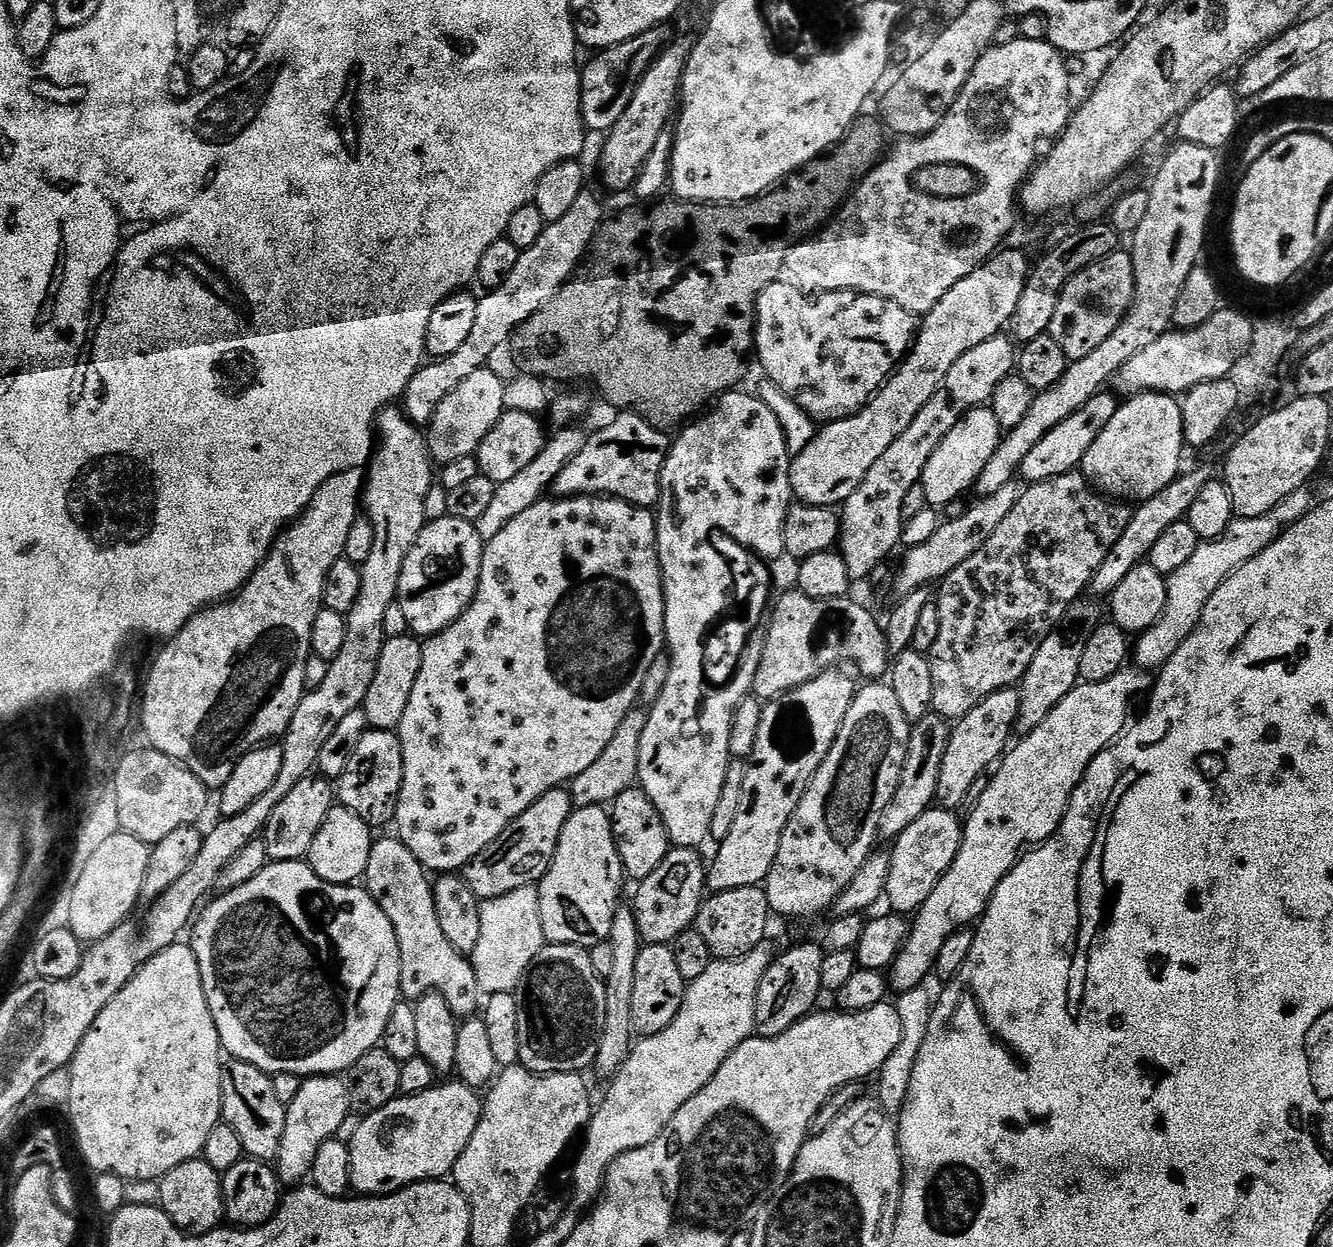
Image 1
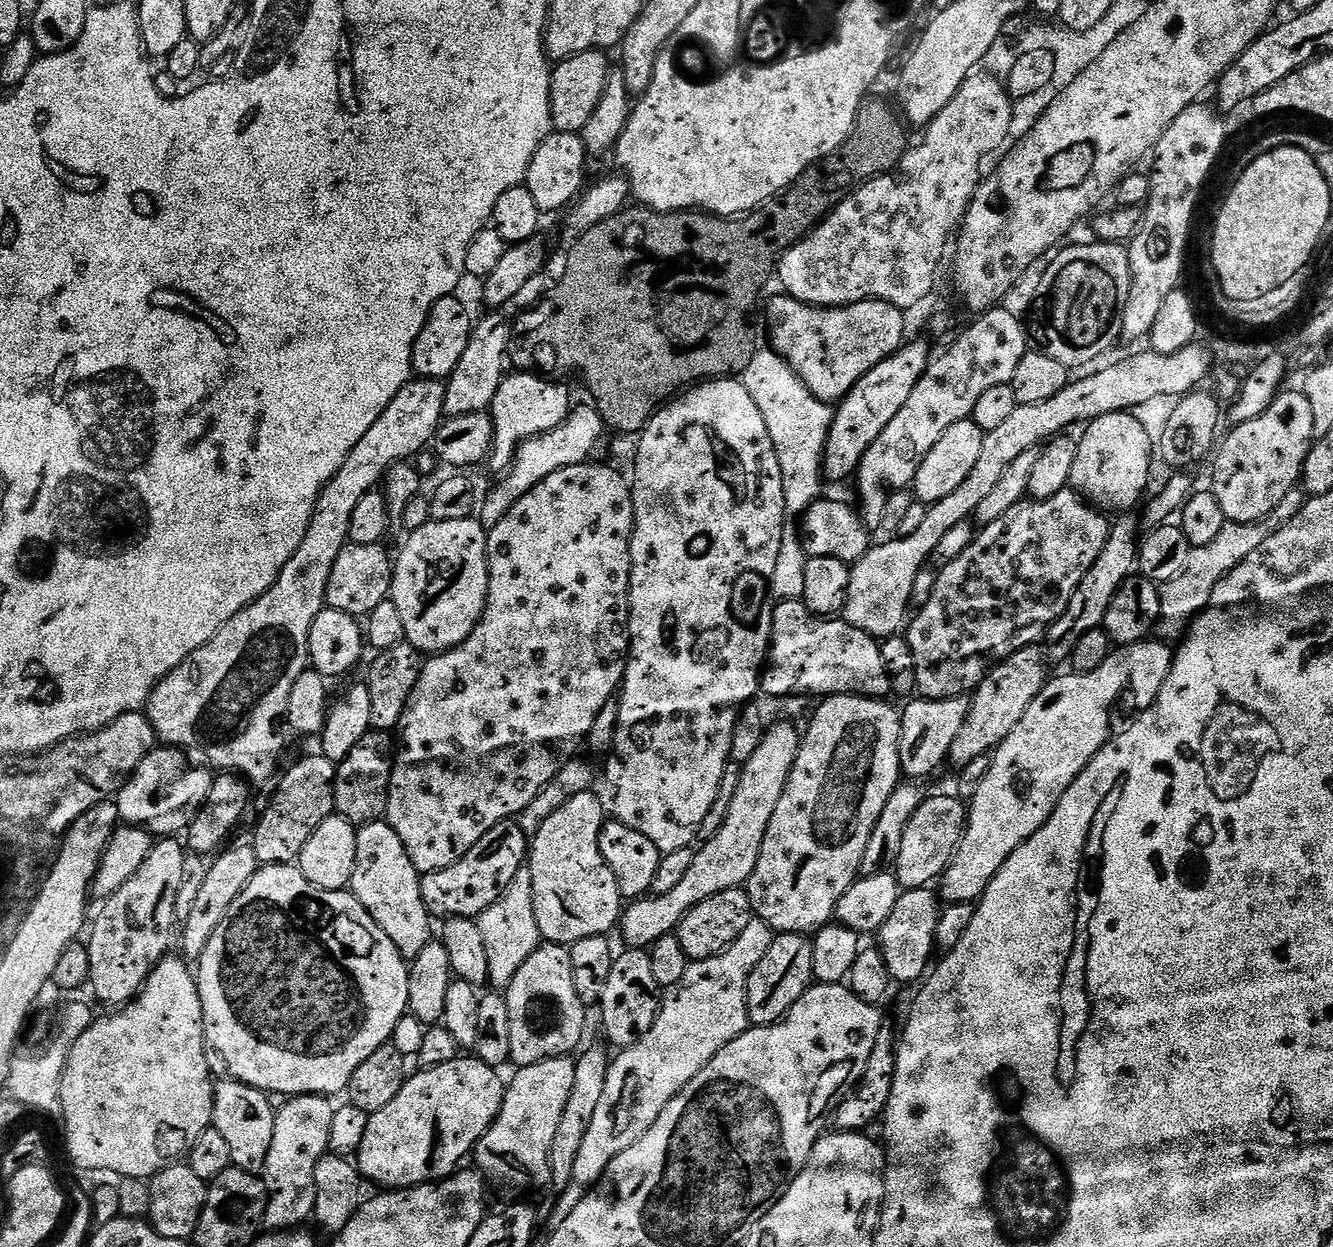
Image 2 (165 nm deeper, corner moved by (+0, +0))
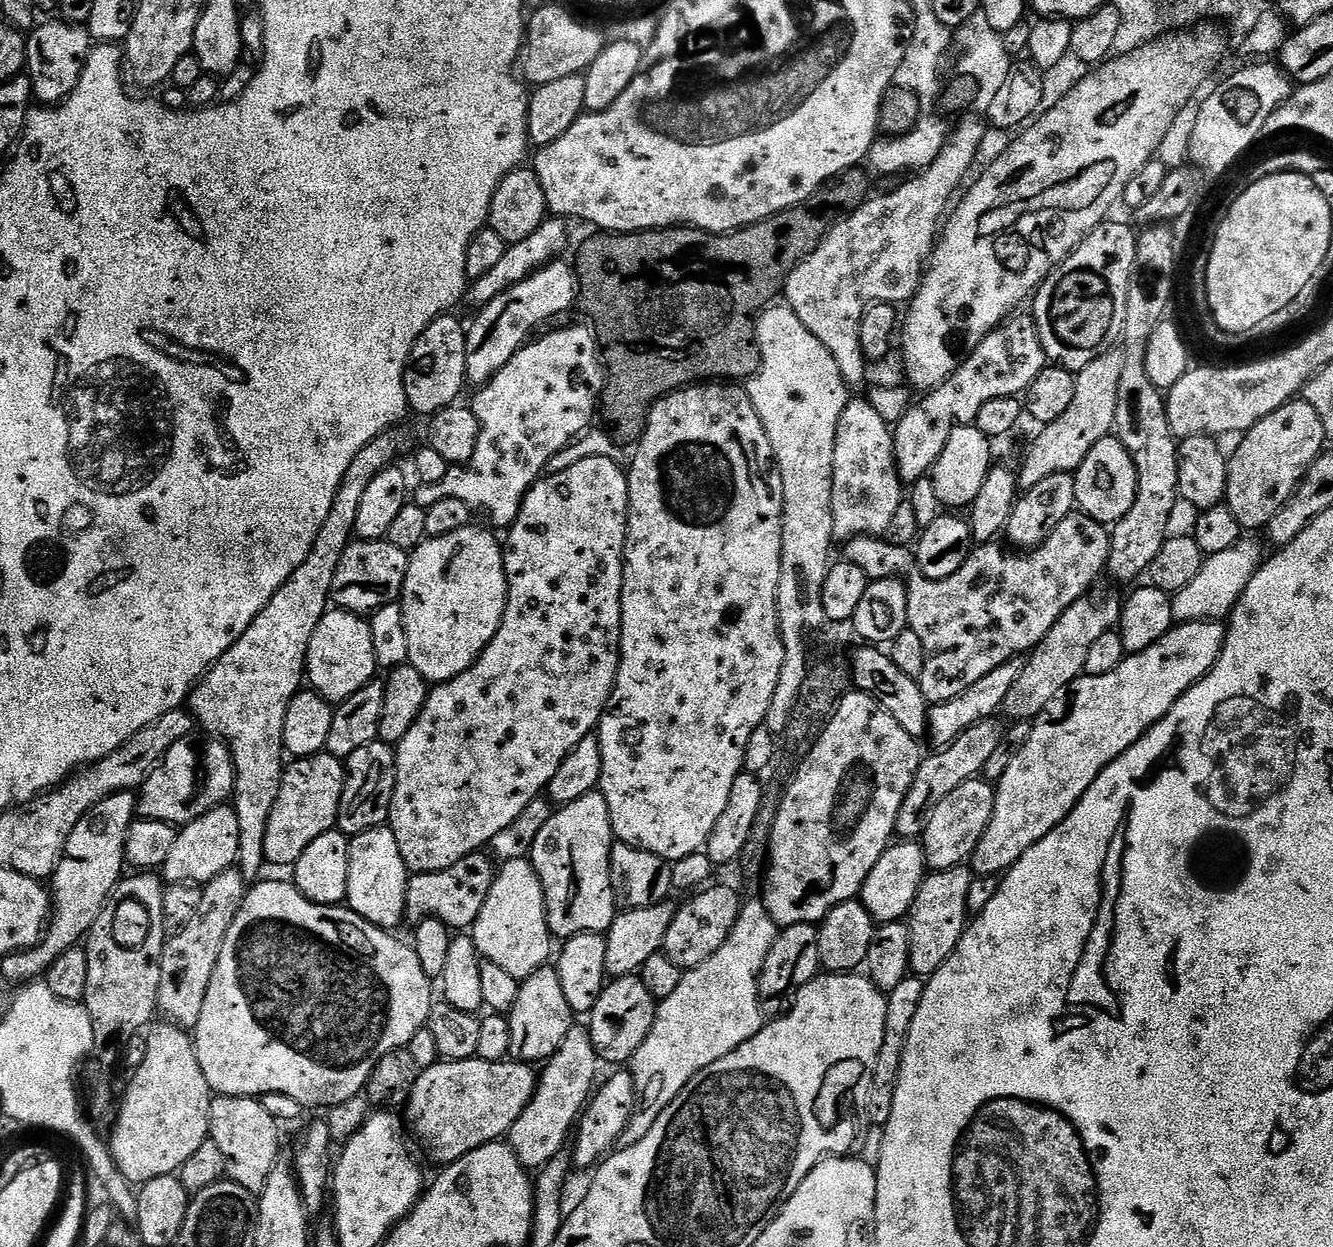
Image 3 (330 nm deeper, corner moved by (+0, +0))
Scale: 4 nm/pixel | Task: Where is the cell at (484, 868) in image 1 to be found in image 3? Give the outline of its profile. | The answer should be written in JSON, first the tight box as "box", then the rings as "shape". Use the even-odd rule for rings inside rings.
{"box":[404,854,494,930],"shape":[[[473,854],[454,862],[454,866],[446,870],[409,875],[408,889],[404,895],[405,913],[409,917],[441,920],[449,930],[471,929],[494,875],[493,861],[487,855],[485,856],[484,854]]]}

